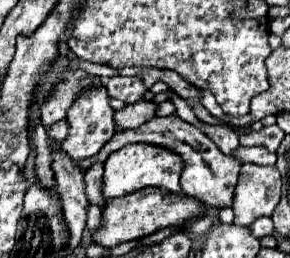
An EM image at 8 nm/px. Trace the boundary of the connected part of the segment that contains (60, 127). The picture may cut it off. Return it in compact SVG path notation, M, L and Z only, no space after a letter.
M62 119L62 121L58 121L58 123L52 125L52 129L50 129L50 137L52 139L64 141L66 135L68 135L68 123L66 123L66 119Z

